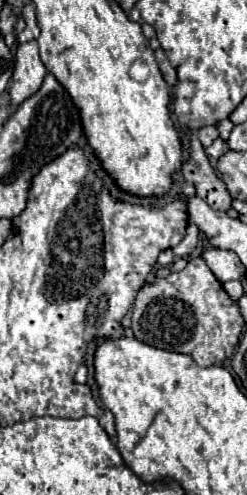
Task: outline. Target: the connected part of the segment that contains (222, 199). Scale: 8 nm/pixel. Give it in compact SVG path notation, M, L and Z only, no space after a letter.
M191 132L189 138L191 152L189 160L183 164L181 172L185 180L193 182L197 188L197 196L205 200L213 210L229 210L231 208L231 196L223 184L221 178L217 178L215 170L209 164L209 158L197 138L197 132Z

